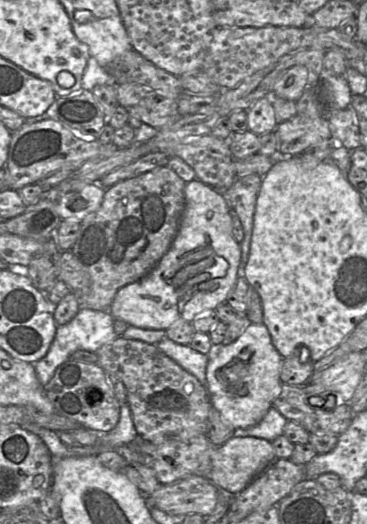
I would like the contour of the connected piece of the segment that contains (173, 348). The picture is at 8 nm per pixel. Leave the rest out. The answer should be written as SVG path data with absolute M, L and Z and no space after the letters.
M166 337L160 340L157 348L195 376L204 387L207 387L206 368L210 356L194 350L189 345L178 344Z

